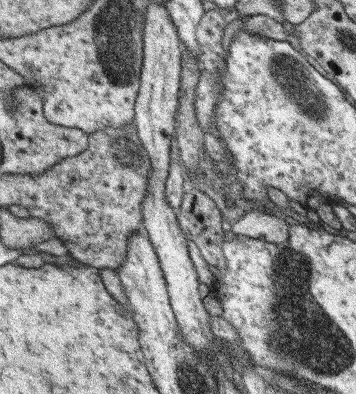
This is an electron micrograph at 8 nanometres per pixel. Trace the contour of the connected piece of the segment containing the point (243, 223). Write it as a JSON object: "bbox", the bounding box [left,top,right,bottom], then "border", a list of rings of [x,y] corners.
{"bbox":[230,210,289,243],"border":[[[258,210],[245,212],[230,229],[231,234],[272,243],[283,243],[289,238],[289,225],[282,218]]]}

